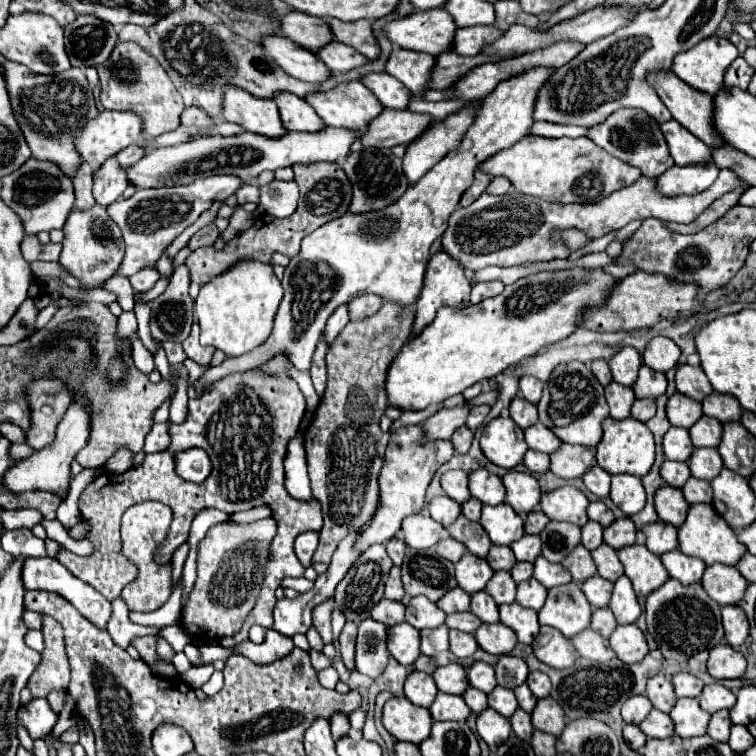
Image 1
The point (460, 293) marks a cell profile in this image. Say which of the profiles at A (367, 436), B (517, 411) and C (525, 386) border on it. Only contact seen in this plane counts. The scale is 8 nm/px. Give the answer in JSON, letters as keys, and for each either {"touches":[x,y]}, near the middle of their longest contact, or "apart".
{"A":{"touches":[413,320]},"B":"apart","C":"apart"}

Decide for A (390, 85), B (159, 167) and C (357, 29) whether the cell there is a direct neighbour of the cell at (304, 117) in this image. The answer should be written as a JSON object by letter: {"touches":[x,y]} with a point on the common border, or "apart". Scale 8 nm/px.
{"A":"apart","B":{"touches":[306,131]},"C":"apart"}

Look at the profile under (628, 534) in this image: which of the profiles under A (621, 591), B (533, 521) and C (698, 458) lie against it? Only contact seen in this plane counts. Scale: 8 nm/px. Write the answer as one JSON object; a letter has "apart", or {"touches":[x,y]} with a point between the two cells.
{"A":"apart","B":"apart","C":"apart"}

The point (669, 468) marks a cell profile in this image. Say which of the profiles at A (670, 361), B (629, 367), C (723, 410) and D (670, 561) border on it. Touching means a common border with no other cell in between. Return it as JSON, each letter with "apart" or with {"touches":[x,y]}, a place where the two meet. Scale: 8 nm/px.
{"A":"apart","B":"apart","C":"apart","D":"apart"}

